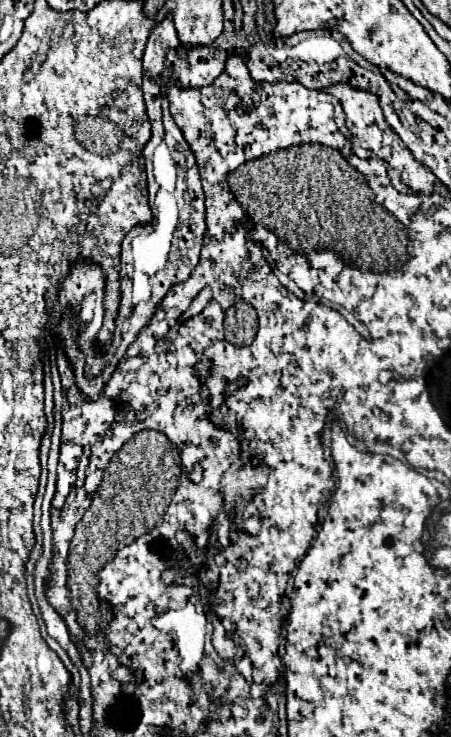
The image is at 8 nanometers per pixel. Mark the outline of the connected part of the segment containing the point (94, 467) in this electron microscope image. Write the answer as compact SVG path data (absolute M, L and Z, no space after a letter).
M105 452L100 458L98 458L96 461L92 460L92 455L89 458L89 465L86 469L86 477L84 482L84 489L87 491L87 503L91 502L91 496L90 494L95 493L97 490L97 487L100 485L102 481L103 476L103 470L113 457L113 452Z

